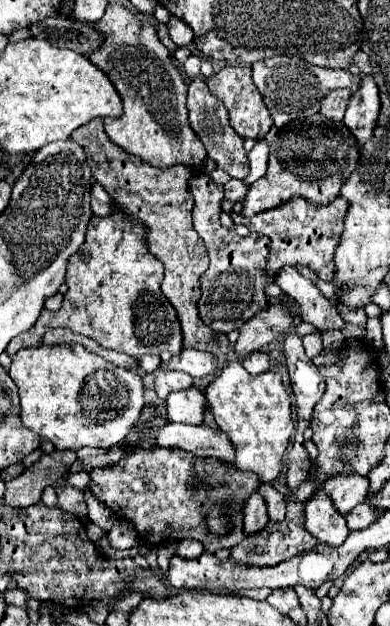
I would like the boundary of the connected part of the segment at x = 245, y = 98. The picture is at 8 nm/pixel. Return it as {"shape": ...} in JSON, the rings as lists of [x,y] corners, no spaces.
{"shape":[[[224,67],[218,73],[214,73],[206,83],[208,89],[216,97],[220,97],[220,101],[226,105],[230,113],[230,125],[242,139],[256,139],[256,141],[264,139],[264,135],[272,127],[272,117],[268,113],[268,107],[262,101],[262,95],[252,83],[252,71],[248,67]]]}

